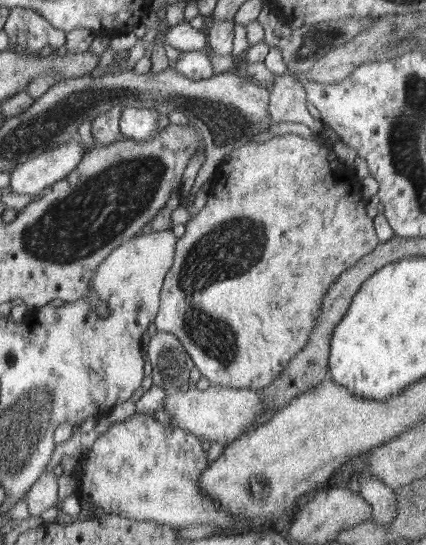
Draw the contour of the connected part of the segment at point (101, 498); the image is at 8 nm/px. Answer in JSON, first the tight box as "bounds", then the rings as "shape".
{"bounds":[82,412,235,529],"shape":[[[135,412],[124,421],[115,422],[94,441],[86,457],[84,477],[82,477],[82,497],[95,503],[107,514],[122,515],[136,521],[153,521],[169,524],[174,528],[196,526],[206,523],[214,529],[234,525],[235,517],[223,511],[223,507],[199,491],[197,481],[201,471],[207,466],[207,456],[202,451],[202,439],[192,436],[178,427],[160,424],[150,414]]]}

